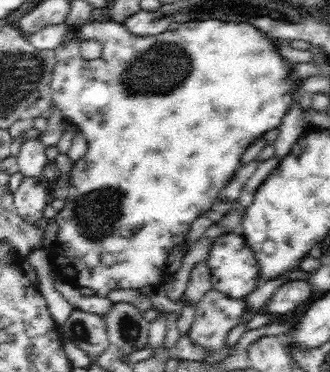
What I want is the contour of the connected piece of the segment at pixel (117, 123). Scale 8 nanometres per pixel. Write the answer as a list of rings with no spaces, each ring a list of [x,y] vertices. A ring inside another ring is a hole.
[[[114,20],[90,22],[79,28],[79,38],[96,40],[102,46],[99,58],[87,60],[80,53],[80,40],[60,43],[55,48],[56,64],[49,84],[48,97],[51,98],[66,118],[73,120],[84,137],[86,152],[80,159],[72,162],[69,172],[68,193],[65,195],[65,206],[57,211],[55,222],[58,225],[57,237],[53,245],[56,270],[79,287],[91,288],[98,298],[119,288],[120,290],[139,290],[147,286],[163,285],[169,272],[166,259],[169,252],[186,240],[192,224],[204,212],[208,212],[217,201],[222,199],[221,191],[227,187],[234,173],[242,166],[242,155],[246,149],[264,132],[280,125],[284,113],[292,100],[294,82],[287,80],[287,74],[293,65],[284,57],[276,54],[270,33],[264,33],[249,24],[222,22],[221,20],[199,20],[179,23],[174,30],[165,30],[150,36],[138,36],[128,31],[124,23]]]

